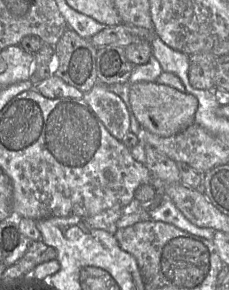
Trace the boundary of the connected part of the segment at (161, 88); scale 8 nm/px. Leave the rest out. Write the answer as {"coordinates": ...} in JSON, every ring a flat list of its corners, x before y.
{"coordinates":[[138,82,131,85,129,100,142,128,162,137,173,136,192,125,198,108,198,100,195,96,157,82]]}

